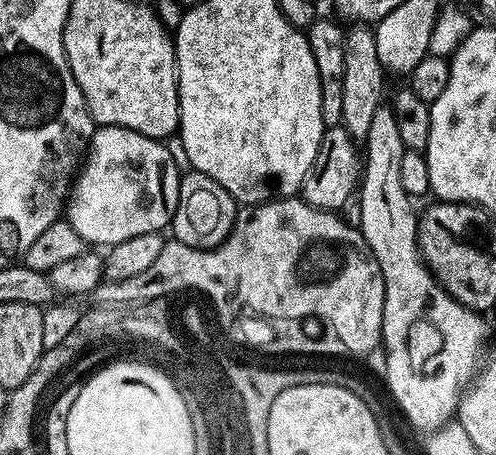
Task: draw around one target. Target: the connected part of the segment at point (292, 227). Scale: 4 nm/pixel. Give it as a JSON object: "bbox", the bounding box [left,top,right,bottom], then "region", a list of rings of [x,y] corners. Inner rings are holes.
{"bbox":[91,197,383,357],"region":[[[278,197],[267,203],[246,206],[238,210],[229,236],[218,247],[206,249],[167,241],[159,258],[148,269],[143,269],[143,273],[123,281],[101,282],[91,294],[92,302],[102,307],[120,307],[123,303],[165,299],[190,287],[193,291],[202,291],[217,306],[217,315],[226,333],[237,343],[246,343],[261,351],[274,351],[277,355],[303,357],[303,327],[311,321],[311,329],[315,329],[313,357],[335,357],[335,335],[337,357],[365,355],[376,347],[378,350],[381,343],[383,273],[360,230],[341,217],[332,211],[315,209],[300,197]]]}

